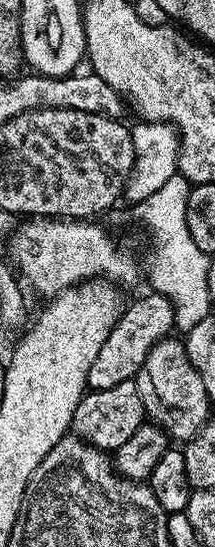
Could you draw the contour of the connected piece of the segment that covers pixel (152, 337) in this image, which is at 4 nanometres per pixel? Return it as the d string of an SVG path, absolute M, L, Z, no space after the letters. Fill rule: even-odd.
M156 293L148 294L139 296L130 307L128 304L115 329L107 333L107 341L103 341L103 349L99 349L99 354L91 364L89 391L111 389L128 379L136 380L143 361L147 361L147 353L151 353L153 346L174 330L171 301L167 301L167 297Z

